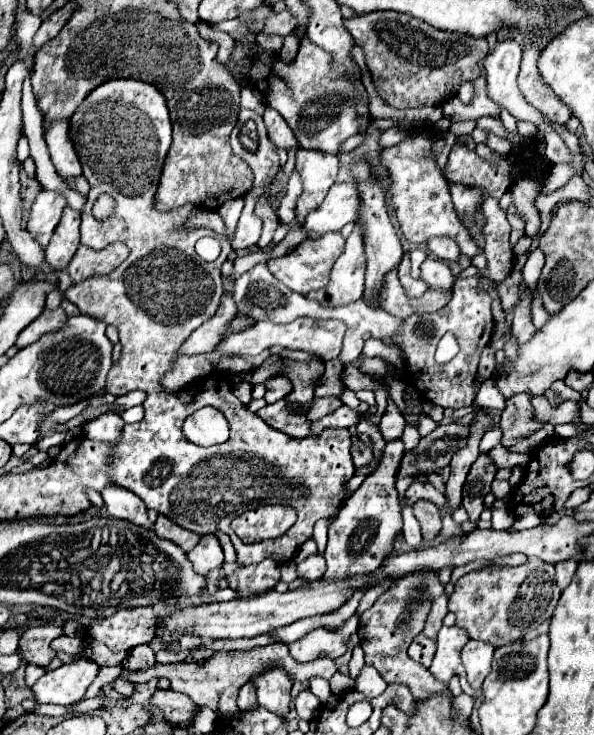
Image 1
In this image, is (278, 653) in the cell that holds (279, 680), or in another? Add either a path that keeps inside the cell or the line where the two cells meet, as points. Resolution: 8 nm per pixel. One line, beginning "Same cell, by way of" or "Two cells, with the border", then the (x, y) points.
Two cells, with the border (251, 681), (256, 674), (261, 674), (274, 666), (283, 666), (293, 681)

